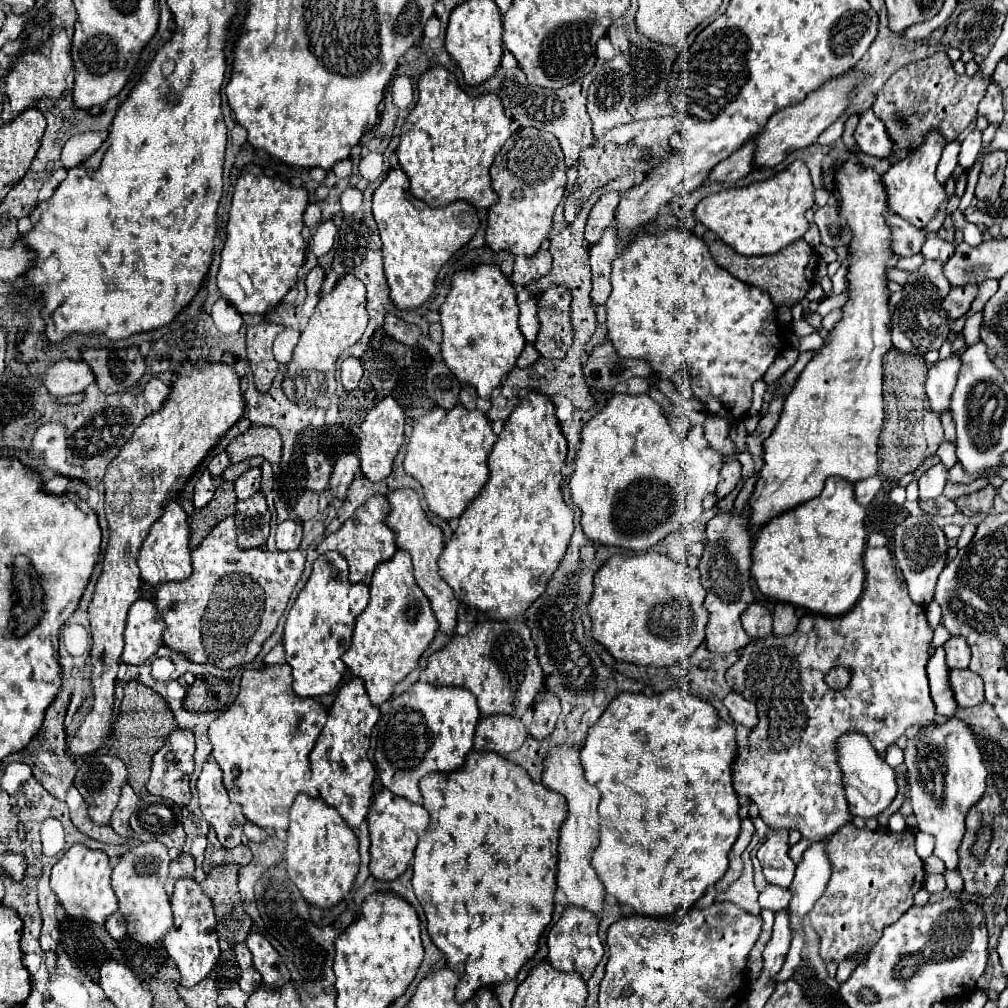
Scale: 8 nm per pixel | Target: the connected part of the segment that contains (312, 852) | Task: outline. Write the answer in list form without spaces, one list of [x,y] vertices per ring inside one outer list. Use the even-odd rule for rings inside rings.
[[[297,796],[291,806],[291,824],[287,830],[287,872],[303,898],[319,908],[331,908],[353,888],[359,870],[359,842],[339,812],[321,798]]]

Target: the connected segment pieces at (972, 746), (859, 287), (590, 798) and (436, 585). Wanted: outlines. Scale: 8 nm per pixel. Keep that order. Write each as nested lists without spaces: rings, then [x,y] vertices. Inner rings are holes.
[[[953,716],[943,722],[935,732],[939,732],[939,740],[933,738],[933,744],[937,746],[935,760],[933,754],[905,754],[909,798],[913,802],[913,812],[917,816],[921,832],[935,836],[933,854],[939,856],[949,870],[957,872],[957,848],[965,836],[965,814],[981,798],[981,792],[985,790],[987,770],[983,766],[977,736],[973,728],[969,728],[969,724]],[[935,778],[941,778],[943,788],[935,788]]]
[[[849,156],[847,160],[843,160],[837,168],[835,168],[835,180],[833,180],[833,194],[837,196],[839,200],[839,216],[845,218],[845,222],[849,224],[849,230],[853,232],[853,240],[849,242],[849,272],[847,272],[847,302],[845,306],[841,308],[843,316],[841,320],[835,324],[835,328],[829,332],[829,338],[825,340],[825,344],[817,350],[817,354],[809,360],[809,364],[805,366],[805,370],[799,374],[797,382],[793,384],[791,392],[787,394],[785,398],[785,408],[781,412],[781,418],[779,418],[779,424],[777,428],[773,430],[773,434],[765,440],[763,444],[763,460],[765,460],[765,466],[761,468],[761,476],[757,480],[757,486],[755,486],[755,492],[751,494],[751,512],[749,512],[749,522],[751,522],[751,530],[757,530],[759,526],[763,526],[765,522],[769,522],[771,518],[779,516],[781,512],[785,510],[791,510],[795,506],[799,506],[801,502],[807,502],[815,496],[821,494],[823,490],[823,484],[827,480],[827,476],[843,476],[845,480],[849,482],[859,482],[863,478],[869,478],[869,476],[875,476],[877,474],[877,448],[879,448],[879,434],[881,434],[881,426],[883,426],[883,418],[885,418],[885,410],[883,410],[883,356],[885,352],[889,352],[889,346],[891,344],[891,336],[889,336],[889,324],[891,324],[891,308],[889,308],[889,288],[887,288],[887,270],[891,268],[895,256],[893,256],[893,246],[891,246],[891,232],[889,232],[889,224],[885,220],[885,214],[887,214],[887,192],[885,192],[885,184],[881,180],[881,176],[865,166],[865,164],[859,164],[855,156]]]
[[[561,744],[551,748],[543,758],[543,778],[541,782],[563,794],[567,798],[567,818],[559,832],[559,864],[557,864],[557,886],[565,892],[567,902],[577,908],[585,908],[597,916],[601,916],[601,906],[605,898],[605,888],[591,866],[591,854],[599,844],[599,790],[591,786],[579,764],[579,746]]]
[[[401,488],[401,490],[393,490],[393,492],[387,492],[385,498],[389,500],[389,506],[391,506],[391,512],[387,516],[387,524],[389,528],[395,530],[397,534],[397,548],[401,550],[407,550],[411,556],[413,556],[413,568],[415,568],[415,580],[417,584],[421,586],[421,590],[425,592],[425,596],[431,600],[431,608],[435,612],[435,618],[441,626],[441,632],[445,634],[451,634],[455,630],[455,624],[457,624],[457,608],[459,608],[459,600],[453,596],[453,590],[449,588],[449,584],[439,576],[439,568],[437,568],[437,558],[443,550],[443,532],[439,526],[433,526],[421,504],[419,504],[419,498],[415,494],[415,490],[411,488]]]

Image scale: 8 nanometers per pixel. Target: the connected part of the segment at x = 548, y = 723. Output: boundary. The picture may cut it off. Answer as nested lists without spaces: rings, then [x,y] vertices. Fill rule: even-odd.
[[[547,688],[539,694],[537,702],[533,704],[533,722],[529,726],[529,734],[533,738],[545,738],[553,732],[555,720],[561,714],[559,698],[555,692],[549,692]]]

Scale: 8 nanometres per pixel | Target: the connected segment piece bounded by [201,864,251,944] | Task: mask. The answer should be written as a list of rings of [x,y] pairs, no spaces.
[[[221,864],[201,882],[203,892],[213,900],[215,906],[217,934],[229,944],[243,942],[251,932],[251,918],[243,910],[237,890],[237,872],[237,864]]]

